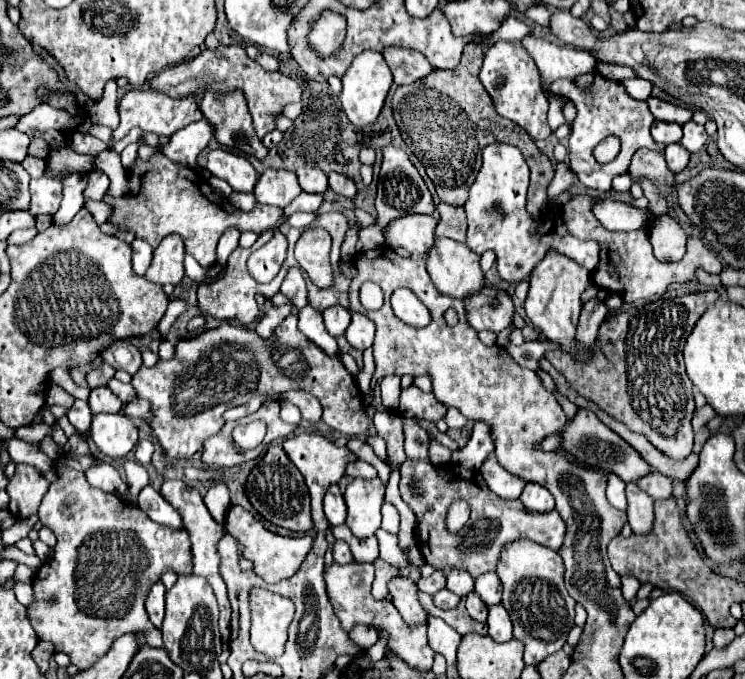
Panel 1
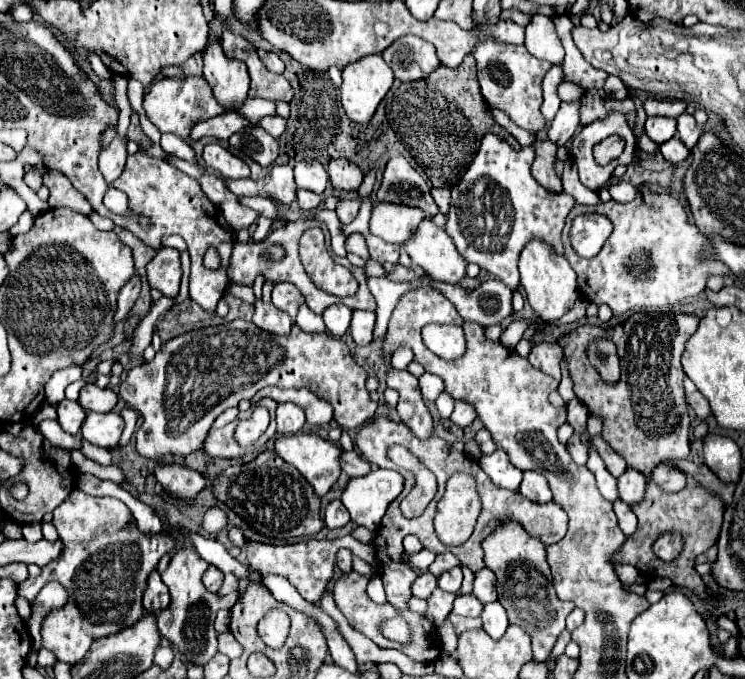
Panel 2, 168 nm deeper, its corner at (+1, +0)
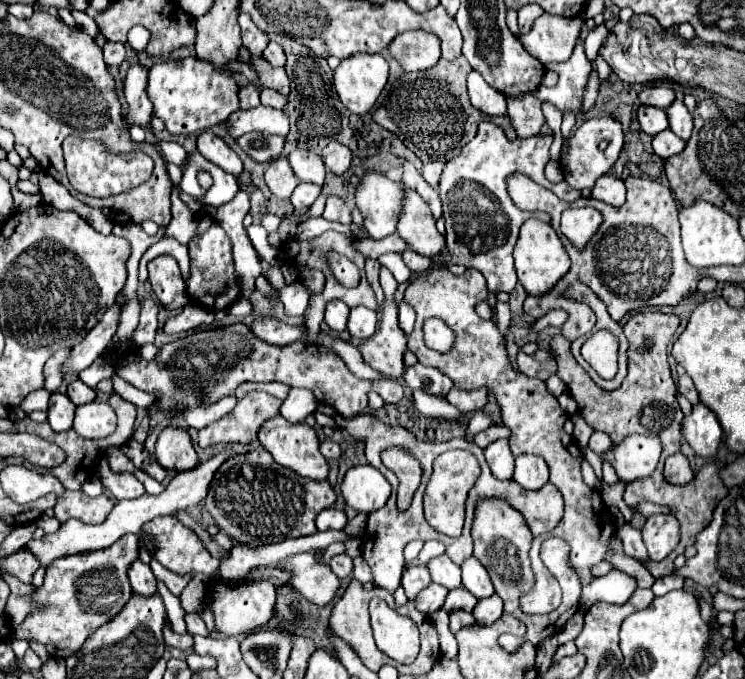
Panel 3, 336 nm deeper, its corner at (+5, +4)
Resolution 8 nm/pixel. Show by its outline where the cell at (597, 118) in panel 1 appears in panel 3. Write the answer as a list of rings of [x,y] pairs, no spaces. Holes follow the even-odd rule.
[[[589,119],[575,131],[573,137],[567,139],[565,145],[567,145],[567,153],[565,153],[565,159],[563,159],[563,177],[565,177],[565,181],[577,191],[591,189],[595,185],[595,179],[599,175],[605,175],[615,165],[615,161],[619,159],[619,153],[623,149],[621,123],[615,121],[615,119]],[[601,141],[609,143],[605,151],[599,151]]]

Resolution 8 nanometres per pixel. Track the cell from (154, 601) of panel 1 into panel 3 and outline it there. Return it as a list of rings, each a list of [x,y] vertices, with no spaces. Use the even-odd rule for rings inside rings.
[[[133,561],[131,567],[127,569],[127,577],[137,595],[147,597],[147,595],[157,593],[157,579],[149,565],[145,565],[141,561]]]

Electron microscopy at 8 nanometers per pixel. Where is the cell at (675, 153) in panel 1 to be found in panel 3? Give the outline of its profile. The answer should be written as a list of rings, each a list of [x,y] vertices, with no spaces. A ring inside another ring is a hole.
[[[665,129],[665,131],[661,131],[659,135],[653,137],[653,151],[655,151],[655,155],[661,157],[661,159],[669,159],[669,157],[681,153],[683,149],[685,149],[685,141],[679,139],[679,137],[677,137],[673,131],[669,131],[669,129]]]

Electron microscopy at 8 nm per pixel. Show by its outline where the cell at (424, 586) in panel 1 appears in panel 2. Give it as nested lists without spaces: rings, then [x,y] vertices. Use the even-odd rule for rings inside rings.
[[[421,573],[413,583],[413,595],[419,599],[427,599],[437,587],[437,577],[431,573]]]

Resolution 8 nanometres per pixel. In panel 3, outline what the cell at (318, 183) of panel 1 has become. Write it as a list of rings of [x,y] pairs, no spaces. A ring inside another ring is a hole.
[[[295,149],[295,151],[289,153],[287,159],[289,159],[291,169],[297,175],[297,179],[309,181],[309,183],[315,183],[315,185],[323,185],[325,167],[323,167],[323,161],[317,153]]]

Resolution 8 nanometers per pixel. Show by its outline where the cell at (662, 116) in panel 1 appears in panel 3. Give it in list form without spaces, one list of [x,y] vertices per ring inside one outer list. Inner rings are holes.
[[[657,85],[657,87],[645,87],[641,89],[639,93],[639,101],[643,105],[653,105],[653,107],[659,107],[659,109],[665,109],[669,107],[669,103],[675,99],[675,93],[671,87],[667,85]]]

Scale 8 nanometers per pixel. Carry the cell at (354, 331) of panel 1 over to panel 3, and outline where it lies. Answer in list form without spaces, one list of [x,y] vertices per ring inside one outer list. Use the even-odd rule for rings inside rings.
[[[355,307],[355,309],[351,309],[347,329],[349,329],[351,337],[369,339],[377,331],[377,313],[371,311],[371,309],[367,309],[367,307]]]

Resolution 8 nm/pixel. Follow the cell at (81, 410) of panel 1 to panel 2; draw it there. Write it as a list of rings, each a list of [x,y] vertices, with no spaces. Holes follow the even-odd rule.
[[[63,399],[59,405],[57,405],[57,413],[59,413],[59,425],[63,427],[63,431],[71,433],[71,435],[77,435],[81,431],[81,425],[87,417],[85,409],[79,407],[77,401],[69,401],[69,399]]]

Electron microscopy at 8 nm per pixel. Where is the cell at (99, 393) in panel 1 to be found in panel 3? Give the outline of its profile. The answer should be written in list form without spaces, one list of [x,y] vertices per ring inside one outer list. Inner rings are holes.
[[[73,381],[67,385],[67,397],[75,403],[75,405],[85,405],[95,401],[95,391],[91,387],[87,387],[83,381]]]

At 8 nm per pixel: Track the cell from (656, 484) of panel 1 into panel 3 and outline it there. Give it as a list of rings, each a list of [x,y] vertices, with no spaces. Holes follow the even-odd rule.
[[[675,453],[665,461],[665,479],[675,485],[685,485],[693,479],[693,471],[683,453]]]

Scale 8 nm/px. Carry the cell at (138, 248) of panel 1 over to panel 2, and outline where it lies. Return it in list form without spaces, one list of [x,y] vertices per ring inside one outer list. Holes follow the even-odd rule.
[[[135,271],[135,275],[123,285],[123,289],[119,291],[119,307],[117,307],[117,315],[115,321],[125,319],[125,315],[129,313],[129,309],[133,307],[133,303],[137,301],[141,291],[141,275]]]

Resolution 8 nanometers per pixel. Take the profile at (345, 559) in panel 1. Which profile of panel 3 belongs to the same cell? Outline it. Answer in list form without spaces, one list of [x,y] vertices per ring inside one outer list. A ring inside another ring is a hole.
[[[345,553],[335,555],[335,557],[331,559],[331,571],[333,571],[339,579],[349,577],[351,571],[353,571],[353,559],[351,559],[349,555],[345,555]]]

